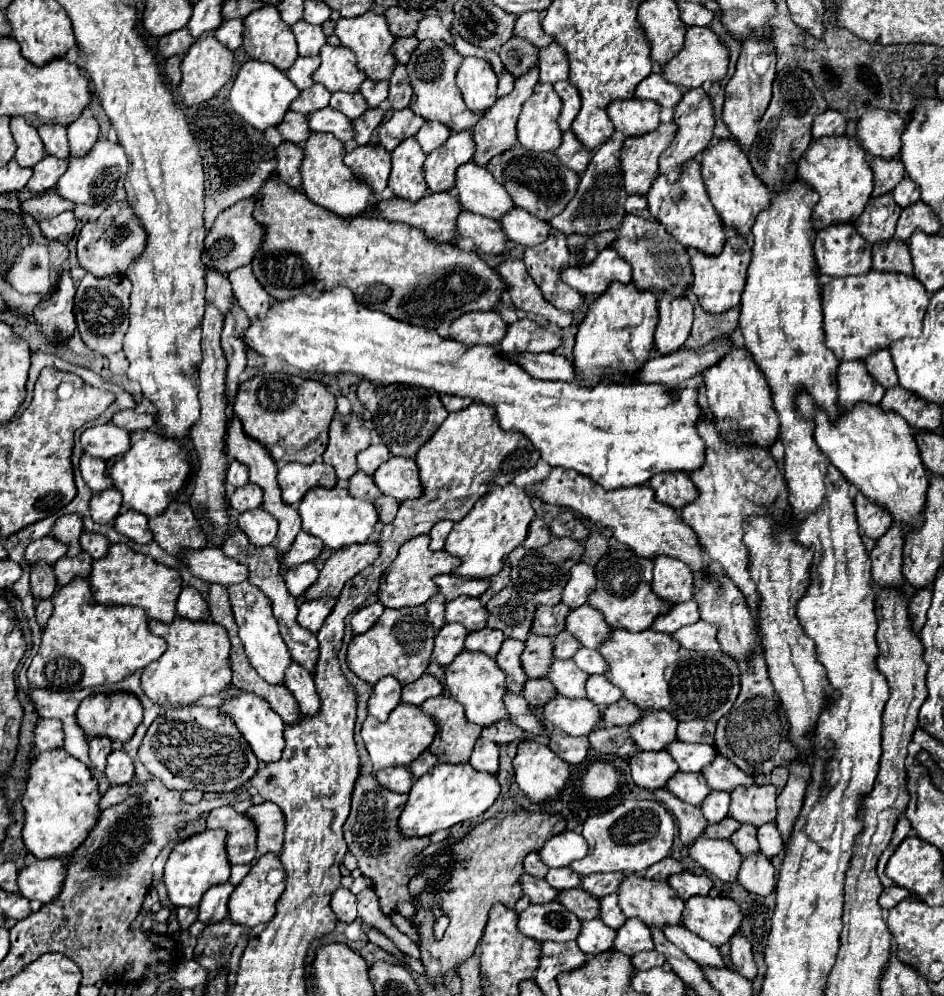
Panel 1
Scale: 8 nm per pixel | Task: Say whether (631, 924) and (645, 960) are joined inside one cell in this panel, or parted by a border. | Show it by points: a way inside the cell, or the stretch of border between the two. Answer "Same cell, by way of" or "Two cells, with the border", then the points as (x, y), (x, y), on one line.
Two cells, with the border (631, 958), (634, 955), (641, 953), (642, 951), (655, 950)

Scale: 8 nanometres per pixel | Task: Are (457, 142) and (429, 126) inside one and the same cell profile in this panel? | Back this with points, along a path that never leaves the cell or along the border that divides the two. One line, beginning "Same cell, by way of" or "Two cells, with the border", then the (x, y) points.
Two cells, with the border (427, 154), (443, 146), (451, 132)

